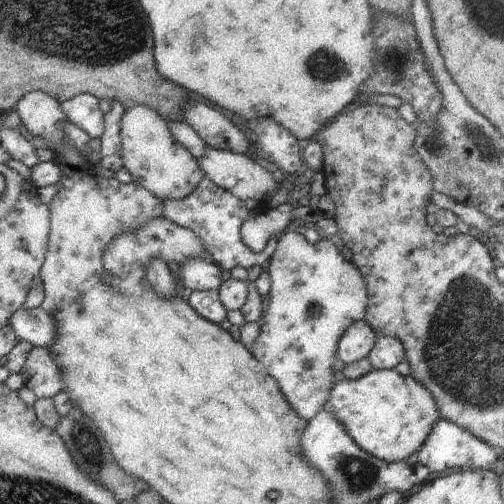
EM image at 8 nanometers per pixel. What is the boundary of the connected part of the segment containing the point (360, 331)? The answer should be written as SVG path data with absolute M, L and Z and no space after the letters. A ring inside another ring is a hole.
M363 320L351 324L349 328L345 328L345 332L337 340L336 359L344 365L363 358L367 359L367 354L375 344L375 338L375 334Z

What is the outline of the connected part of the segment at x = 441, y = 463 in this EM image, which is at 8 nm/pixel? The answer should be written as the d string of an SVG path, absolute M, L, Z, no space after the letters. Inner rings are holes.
M441 418L435 420L431 430L427 432L427 438L423 440L423 444L415 453L417 454L417 463L427 468L431 474L451 472L459 468L488 469L498 459L496 450L491 449L475 436L471 436L467 430L462 430L449 420L442 420Z

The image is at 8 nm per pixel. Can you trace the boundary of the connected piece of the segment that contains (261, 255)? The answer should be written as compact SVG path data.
M204 177L199 180L199 187L195 192L183 200L163 200L164 217L174 224L190 229L199 236L205 252L205 259L214 262L221 270L230 271L235 266L240 266L246 271L251 266L259 266L264 269L270 257L275 251L278 236L271 236L267 240L265 248L257 254L253 254L240 240L239 230L241 224L255 214L263 214L268 209L268 204L263 200L238 200L225 189L219 188L213 181Z

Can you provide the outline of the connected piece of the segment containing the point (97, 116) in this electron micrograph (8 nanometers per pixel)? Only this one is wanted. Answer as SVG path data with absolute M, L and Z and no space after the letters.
M79 94L67 102L61 102L63 112L90 138L101 139L105 134L105 114L99 108L99 100L93 94Z

